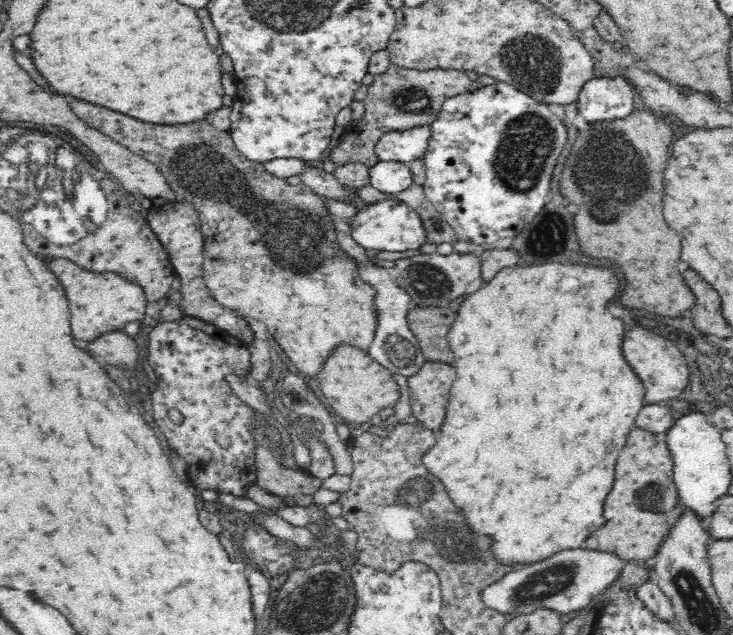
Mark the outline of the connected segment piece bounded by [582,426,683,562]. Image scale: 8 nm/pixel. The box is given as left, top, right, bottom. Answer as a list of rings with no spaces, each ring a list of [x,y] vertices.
[[[636,426],[630,430],[624,450],[620,450],[620,458],[616,462],[616,474],[614,474],[614,488],[604,500],[606,522],[596,532],[592,532],[592,536],[588,536],[582,542],[582,546],[594,550],[608,550],[627,562],[651,560],[668,536],[670,528],[679,521],[683,513],[682,508],[674,508],[674,514],[642,510],[638,506],[636,492],[652,482],[654,484],[673,482],[673,460],[667,445],[667,434],[652,433]]]

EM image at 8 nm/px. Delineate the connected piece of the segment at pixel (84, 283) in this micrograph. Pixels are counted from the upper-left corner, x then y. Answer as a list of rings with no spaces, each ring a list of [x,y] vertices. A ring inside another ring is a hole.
[[[63,258],[51,259],[46,266],[56,275],[57,281],[60,282],[66,298],[68,298],[70,314],[72,314],[70,316],[70,326],[72,326],[72,338],[74,340],[94,340],[94,338],[100,338],[100,334],[123,330],[123,326],[130,321],[144,322],[142,319],[147,303],[143,291],[124,280],[124,277],[111,272],[90,272]]]

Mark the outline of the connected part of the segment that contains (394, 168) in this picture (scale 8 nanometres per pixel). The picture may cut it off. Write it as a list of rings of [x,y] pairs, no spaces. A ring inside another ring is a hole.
[[[378,161],[369,167],[369,184],[388,194],[396,194],[412,185],[409,166],[403,162]]]

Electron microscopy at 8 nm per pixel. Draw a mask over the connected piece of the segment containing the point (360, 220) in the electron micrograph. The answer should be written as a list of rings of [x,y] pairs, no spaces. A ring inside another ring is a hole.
[[[392,200],[364,205],[356,213],[352,232],[356,242],[362,246],[390,252],[419,249],[428,241],[420,215],[406,203]]]

